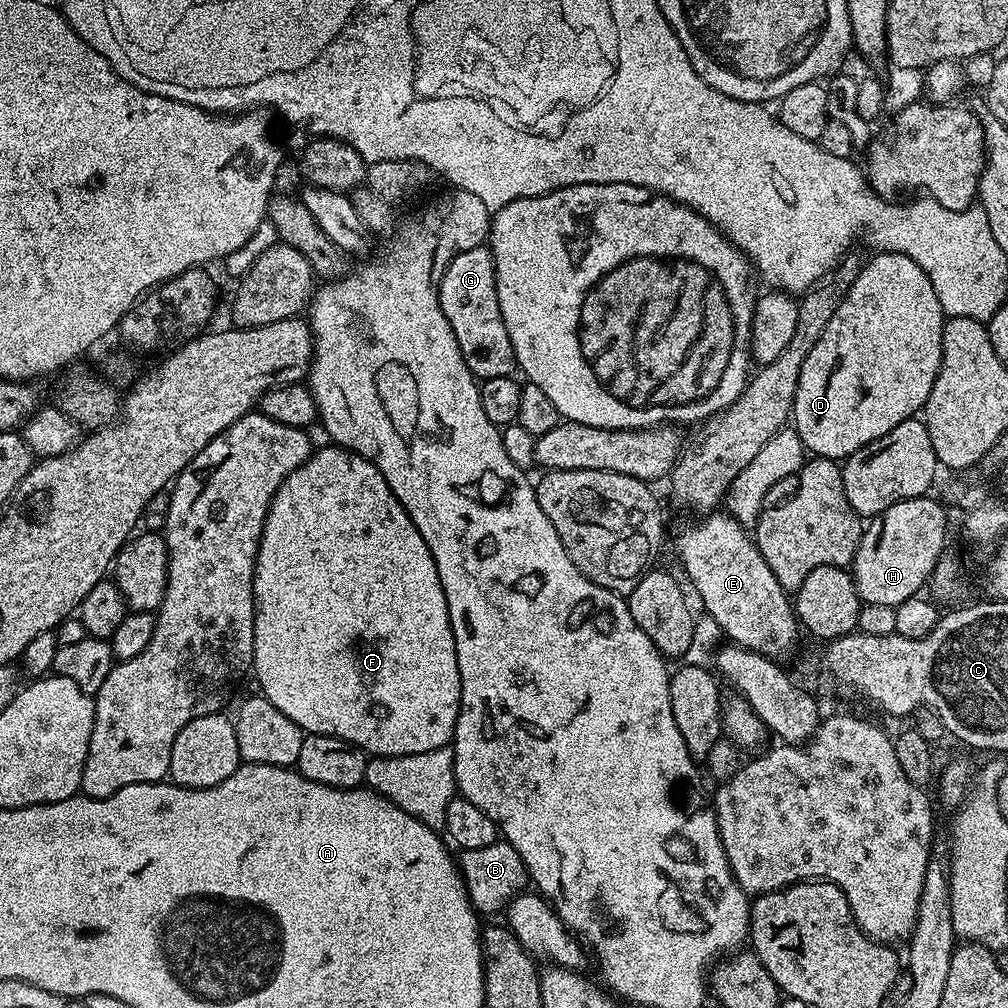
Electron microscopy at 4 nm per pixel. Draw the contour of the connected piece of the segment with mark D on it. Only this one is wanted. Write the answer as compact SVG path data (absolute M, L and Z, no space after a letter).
M876 252L869 264L865 263L854 278L850 290L842 298L838 310L834 310L834 318L826 322L826 330L822 330L822 338L814 342L814 350L806 354L806 362L802 362L802 370L798 374L798 390L792 403L791 423L794 431L799 434L805 449L813 457L843 462L850 454L862 450L870 442L882 438L882 434L890 434L894 426L913 419L923 409L924 403L930 398L930 390L934 390L934 378L938 378L938 370L942 366L942 330L945 314L942 302L938 302L938 294L934 294L934 286L930 286L930 278L914 258L906 258L906 254L897 252Z

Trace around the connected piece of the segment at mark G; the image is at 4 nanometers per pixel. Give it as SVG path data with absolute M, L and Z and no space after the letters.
M491 247L462 250L452 259L440 279L440 305L446 322L450 322L450 330L454 330L458 350L462 350L462 358L477 381L512 376L517 371L514 346L510 346L502 310L498 310L496 267Z

